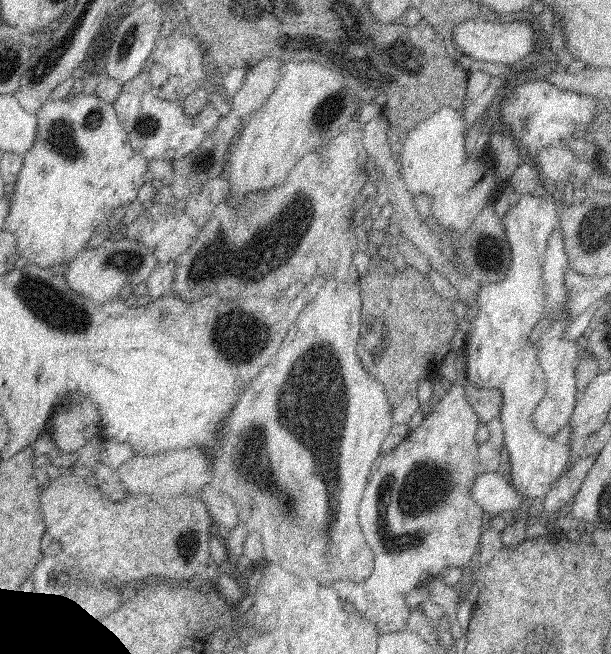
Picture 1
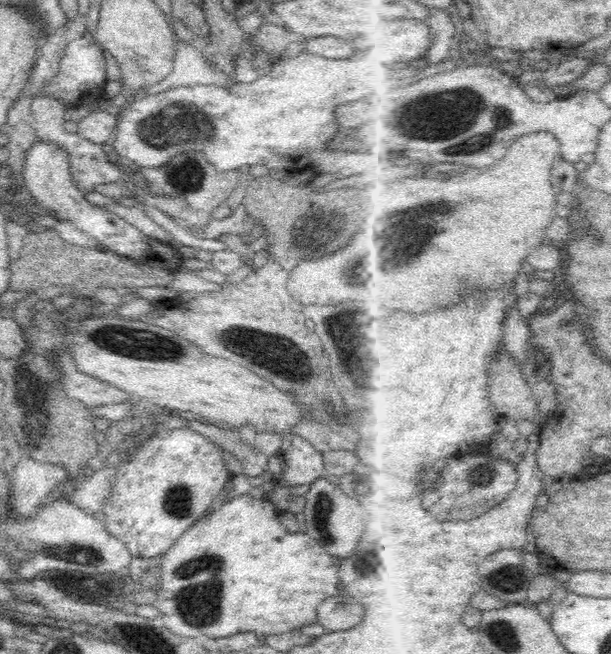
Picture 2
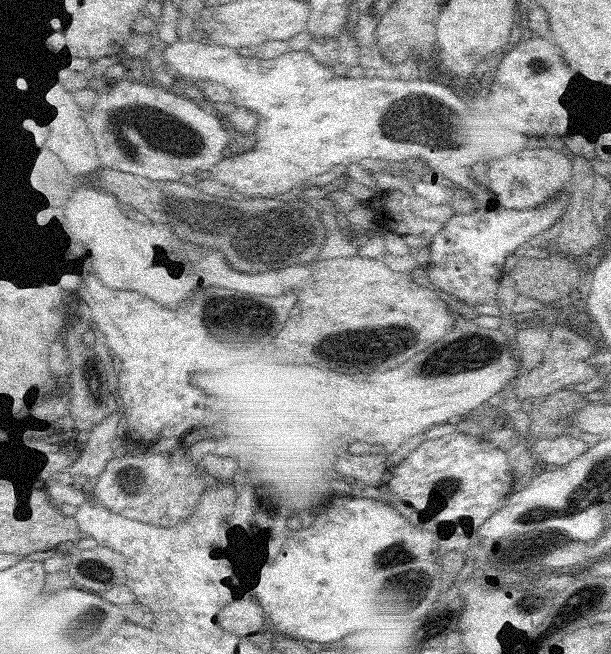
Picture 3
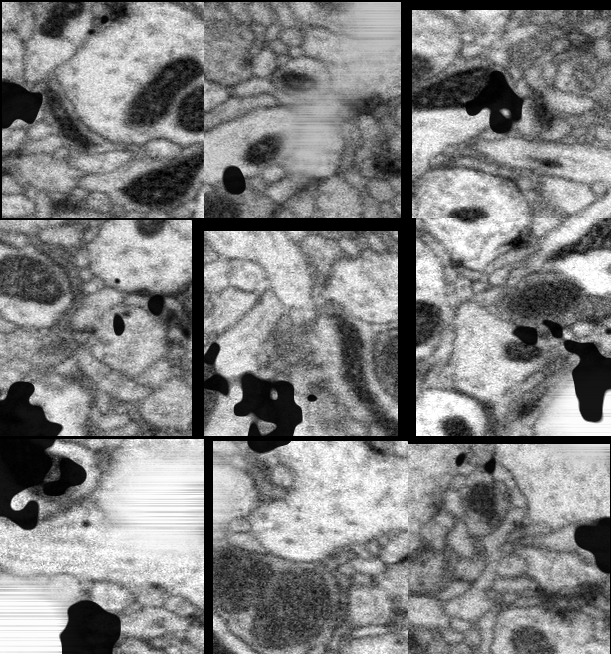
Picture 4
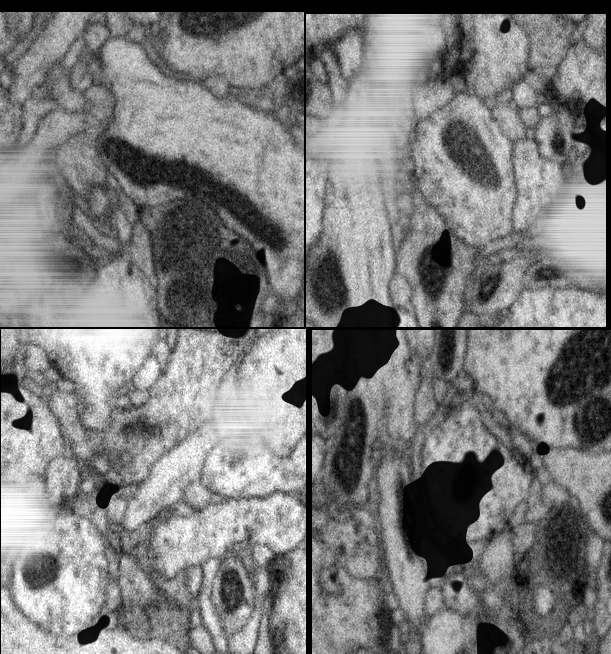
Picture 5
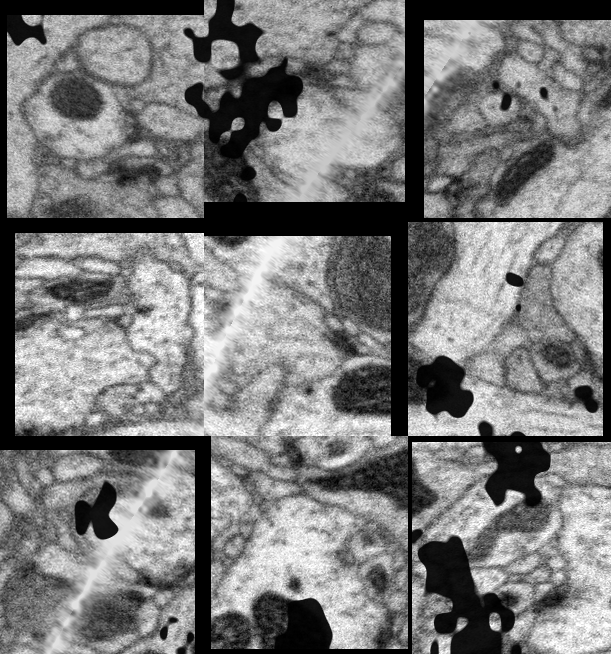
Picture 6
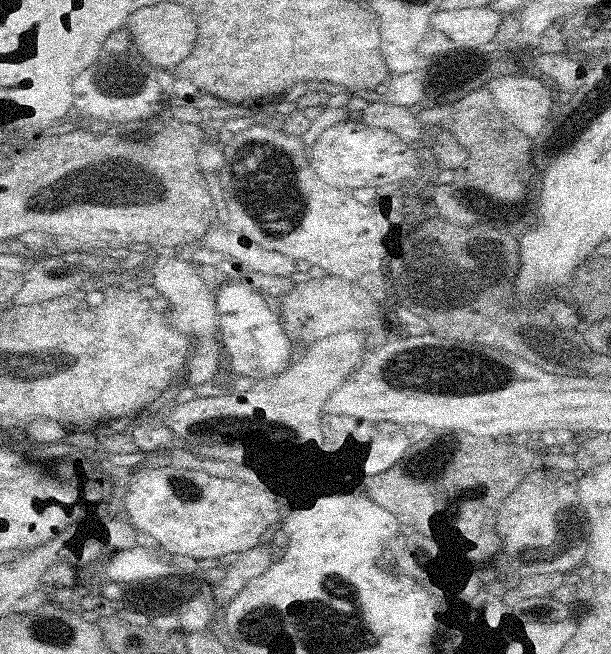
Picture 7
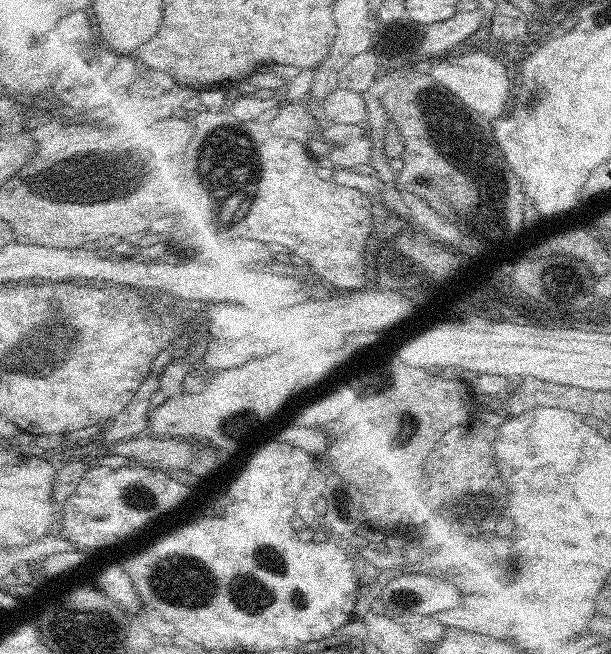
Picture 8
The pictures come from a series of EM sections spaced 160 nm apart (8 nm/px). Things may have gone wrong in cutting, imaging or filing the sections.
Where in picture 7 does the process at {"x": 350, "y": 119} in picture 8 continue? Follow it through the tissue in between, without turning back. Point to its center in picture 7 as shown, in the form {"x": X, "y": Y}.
{"x": 398, "y": 120}

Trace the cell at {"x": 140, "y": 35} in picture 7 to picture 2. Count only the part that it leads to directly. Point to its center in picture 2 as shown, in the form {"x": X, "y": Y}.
{"x": 137, "y": 33}

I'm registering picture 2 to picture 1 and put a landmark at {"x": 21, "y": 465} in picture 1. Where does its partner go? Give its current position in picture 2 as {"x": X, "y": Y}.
{"x": 530, "y": 518}

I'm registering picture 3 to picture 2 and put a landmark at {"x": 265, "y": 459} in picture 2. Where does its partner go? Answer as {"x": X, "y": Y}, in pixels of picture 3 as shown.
{"x": 353, "y": 461}

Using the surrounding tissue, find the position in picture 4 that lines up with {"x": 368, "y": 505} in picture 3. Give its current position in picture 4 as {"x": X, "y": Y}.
{"x": 174, "y": 7}

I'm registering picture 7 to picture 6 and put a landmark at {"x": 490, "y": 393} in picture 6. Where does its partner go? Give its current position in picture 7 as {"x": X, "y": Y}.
{"x": 539, "y": 381}

